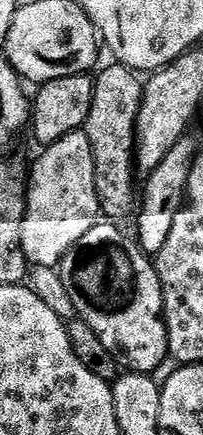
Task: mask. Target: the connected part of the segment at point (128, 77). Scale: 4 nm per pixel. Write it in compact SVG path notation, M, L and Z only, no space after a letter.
M111 63L111 68L93 77L94 97L84 131L94 155L94 177L103 213L111 221L122 222L136 208L136 196L130 193L130 164L136 160L136 129L142 105L144 84L131 69L123 64Z

